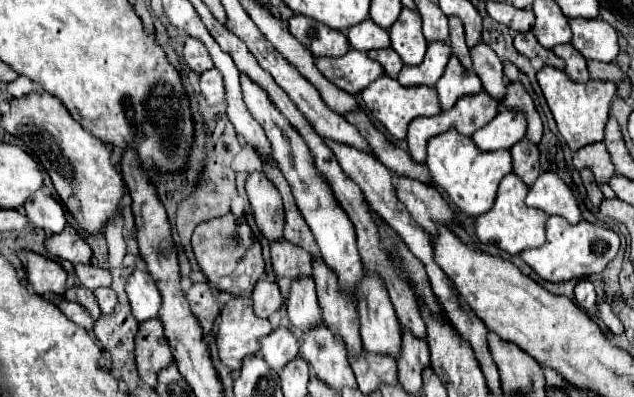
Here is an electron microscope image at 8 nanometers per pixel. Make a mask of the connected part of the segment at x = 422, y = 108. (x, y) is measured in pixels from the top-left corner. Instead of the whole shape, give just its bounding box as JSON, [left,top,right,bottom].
[362,75,440,141]

